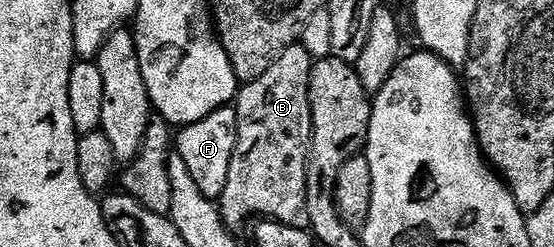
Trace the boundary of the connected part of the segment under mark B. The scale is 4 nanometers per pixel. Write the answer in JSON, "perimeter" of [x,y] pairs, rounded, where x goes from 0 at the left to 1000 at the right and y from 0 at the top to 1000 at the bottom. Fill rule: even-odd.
{"perimeter":[[[545,178],[520,190],[477,304],[460,328],[446,328],[431,356],[426,381],[426,437],[430,449],[430,575],[426,611],[419,628],[419,676],[412,684],[412,745],[404,753],[404,789],[397,806],[397,842],[401,850],[401,899],[410,911],[417,935],[430,935],[430,923],[442,903],[449,879],[457,887],[486,887],[504,895],[520,919],[558,931],[560,891],[556,887],[556,644],[560,640],[560,567],[563,563],[563,433],[560,429],[560,291],[567,267],[569,235],[556,223],[556,206]]]}

